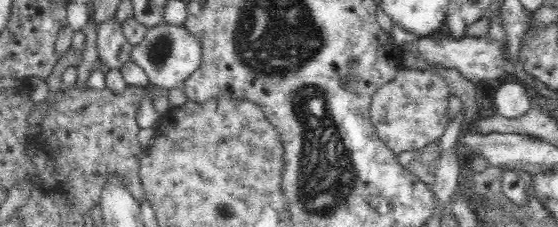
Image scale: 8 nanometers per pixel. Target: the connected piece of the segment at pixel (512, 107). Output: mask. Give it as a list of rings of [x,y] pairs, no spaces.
[[[507,82],[500,85],[495,92],[495,109],[508,118],[518,118],[527,113],[530,108],[532,94],[527,86],[516,82]]]

